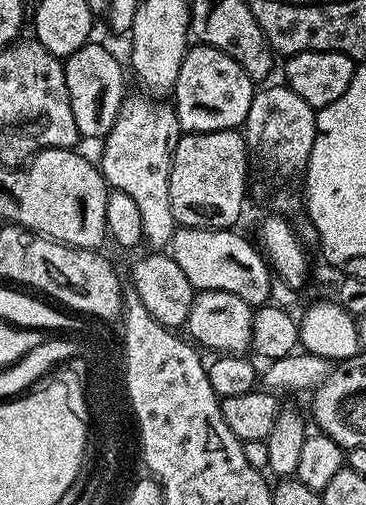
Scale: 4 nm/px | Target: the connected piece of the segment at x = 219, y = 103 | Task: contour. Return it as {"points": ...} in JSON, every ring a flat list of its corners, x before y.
{"points":[[194,44,187,49,180,64,180,76,172,91,172,105,178,117,179,131,187,134,237,130,245,123,256,83,224,52,211,46]]}

